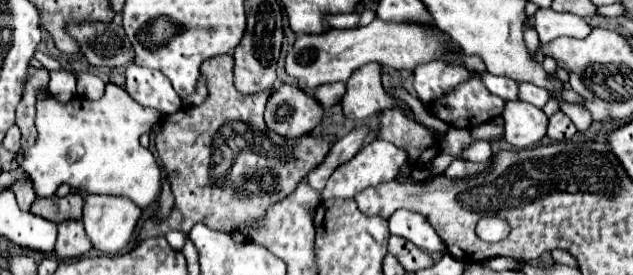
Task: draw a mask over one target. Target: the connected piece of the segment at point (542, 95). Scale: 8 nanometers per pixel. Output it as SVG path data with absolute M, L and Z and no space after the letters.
M520 83L520 99L522 101L528 101L542 109L550 97L552 97L552 91L548 91L548 89L536 87L532 83Z

